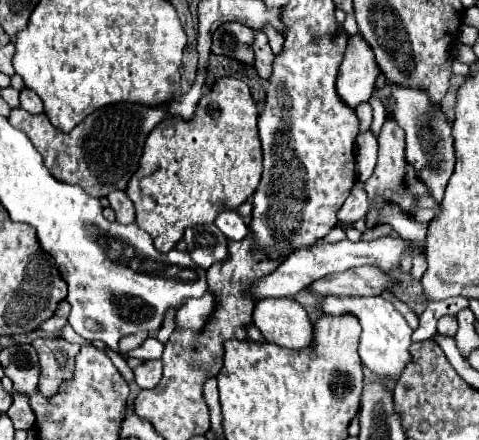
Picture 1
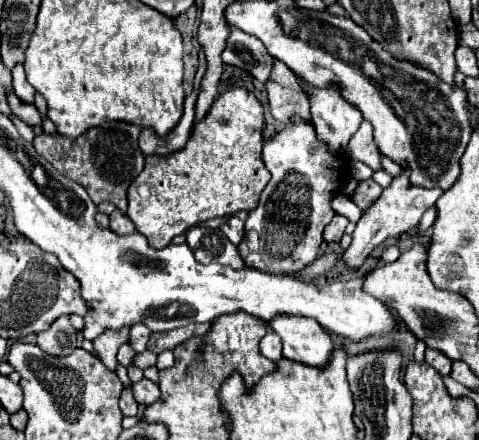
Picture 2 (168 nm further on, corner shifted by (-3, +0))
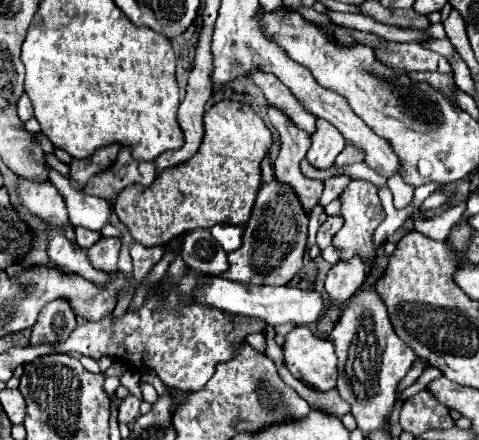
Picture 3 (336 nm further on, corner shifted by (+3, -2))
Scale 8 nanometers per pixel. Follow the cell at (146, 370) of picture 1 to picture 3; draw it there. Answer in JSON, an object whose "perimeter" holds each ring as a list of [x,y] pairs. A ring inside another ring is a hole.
{"perimeter":[[[126,396],[120,404],[120,410],[118,410],[118,422],[126,422],[130,424],[132,420],[136,420],[140,416],[140,404],[142,400],[136,398],[136,396]]]}

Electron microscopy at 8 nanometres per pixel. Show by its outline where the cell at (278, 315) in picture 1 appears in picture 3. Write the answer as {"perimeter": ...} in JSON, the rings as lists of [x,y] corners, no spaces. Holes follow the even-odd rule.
{"perimeter":[[[294,326],[286,338],[284,338],[284,360],[288,370],[294,374],[294,378],[302,380],[304,384],[316,388],[316,390],[332,390],[336,388],[336,354],[334,346],[328,338],[322,338],[314,334],[308,326]]]}

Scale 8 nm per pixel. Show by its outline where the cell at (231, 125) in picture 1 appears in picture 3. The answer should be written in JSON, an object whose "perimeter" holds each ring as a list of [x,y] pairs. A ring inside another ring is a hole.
{"perimeter":[[[216,102],[204,114],[204,140],[198,152],[188,162],[162,170],[148,188],[136,184],[124,188],[114,204],[116,214],[130,228],[132,238],[146,248],[168,244],[184,232],[218,222],[240,226],[252,212],[262,182],[260,162],[270,144],[270,130],[248,104]]]}

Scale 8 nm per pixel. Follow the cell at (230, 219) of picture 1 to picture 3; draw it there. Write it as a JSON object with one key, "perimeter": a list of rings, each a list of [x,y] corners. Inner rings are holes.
{"perimeter":[[[216,224],[216,226],[212,226],[210,232],[226,252],[232,252],[232,250],[240,248],[240,244],[242,244],[242,230],[244,230],[244,226]]]}

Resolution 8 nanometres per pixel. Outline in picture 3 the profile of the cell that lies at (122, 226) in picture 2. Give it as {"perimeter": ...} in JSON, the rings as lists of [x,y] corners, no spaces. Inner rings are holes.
{"perimeter":[[[100,238],[92,248],[92,264],[104,272],[112,272],[112,268],[118,268],[118,252],[120,252],[120,238]]]}

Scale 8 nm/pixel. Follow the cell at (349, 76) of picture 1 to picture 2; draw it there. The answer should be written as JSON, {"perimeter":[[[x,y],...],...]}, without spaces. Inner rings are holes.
{"perimeter":[[[310,86],[312,124],[318,138],[330,144],[334,154],[344,154],[350,136],[358,130],[362,114],[356,106],[348,104],[338,88],[314,88]]]}

